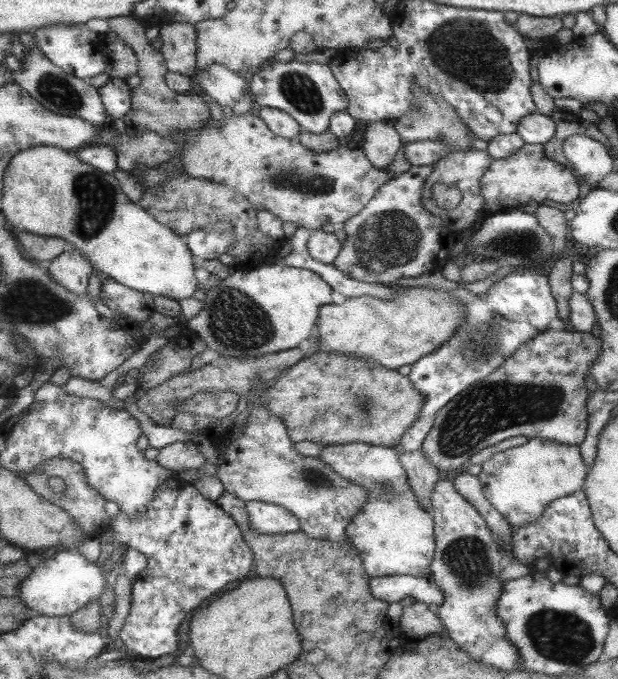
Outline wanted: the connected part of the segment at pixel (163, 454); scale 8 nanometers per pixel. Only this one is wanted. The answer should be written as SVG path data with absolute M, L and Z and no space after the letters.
M190 441L177 442L159 449L159 454L155 460L164 468L178 472L196 469L206 462L200 448Z

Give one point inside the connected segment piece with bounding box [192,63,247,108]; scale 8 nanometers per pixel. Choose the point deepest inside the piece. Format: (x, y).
(223, 85)

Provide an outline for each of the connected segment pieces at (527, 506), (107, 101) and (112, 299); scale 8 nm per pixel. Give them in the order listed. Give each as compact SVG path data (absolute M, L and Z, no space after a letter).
M533 438L517 447L493 454L481 464L478 475L484 496L514 529L540 519L554 500L582 491L588 466L578 445Z
M109 78L100 88L101 99L104 101L105 112L122 119L133 109L133 98L128 82L124 78Z
M110 277L102 279L100 292L102 302L108 308L127 316L130 321L132 319L141 323L152 316L155 312L153 297L153 294L138 292Z

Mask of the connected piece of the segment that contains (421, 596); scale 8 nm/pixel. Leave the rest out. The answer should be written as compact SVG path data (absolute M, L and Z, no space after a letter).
M410 575L378 576L370 578L371 592L377 600L386 603L401 603L403 599L414 598L423 604L443 604L443 594L430 577Z

